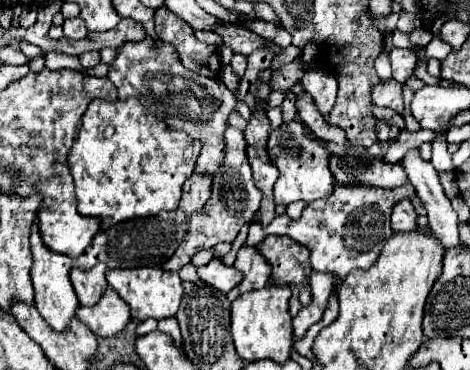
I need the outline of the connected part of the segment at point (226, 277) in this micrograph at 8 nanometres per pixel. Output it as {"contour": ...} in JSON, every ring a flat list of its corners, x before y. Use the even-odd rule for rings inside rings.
{"contour":[[215,258,207,266,197,268,197,272,199,272,199,278,203,282,211,284,213,288,221,290,223,294,227,294,229,290,239,286,241,280,243,280,243,274,239,270,235,270,233,266,225,266,223,262,219,262]]}

